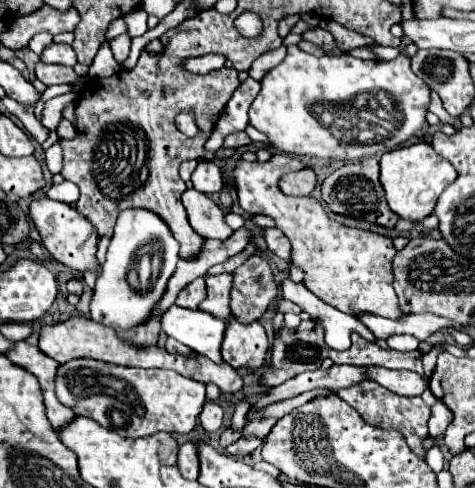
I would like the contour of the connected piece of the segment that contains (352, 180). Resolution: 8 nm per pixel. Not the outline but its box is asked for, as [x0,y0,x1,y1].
[321,159,397,229]

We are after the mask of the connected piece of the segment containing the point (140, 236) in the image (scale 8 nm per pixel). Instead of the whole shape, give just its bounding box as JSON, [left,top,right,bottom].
[91,209,179,329]

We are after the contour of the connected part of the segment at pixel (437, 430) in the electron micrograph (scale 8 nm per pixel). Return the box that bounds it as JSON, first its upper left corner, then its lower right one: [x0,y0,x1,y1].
[429,401,453,437]

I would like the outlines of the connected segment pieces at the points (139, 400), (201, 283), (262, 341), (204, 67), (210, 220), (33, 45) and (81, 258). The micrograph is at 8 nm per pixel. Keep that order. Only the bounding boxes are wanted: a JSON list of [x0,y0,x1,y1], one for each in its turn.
[[57,359,205,439],[177,277,205,309],[221,317,269,373],[185,53,225,73],[183,189,233,239],[29,31,53,55],[29,197,99,271]]

